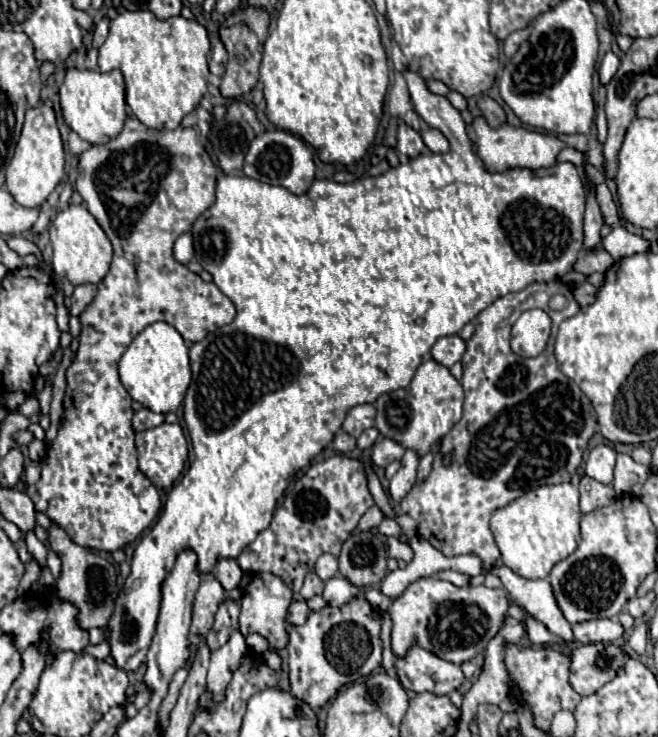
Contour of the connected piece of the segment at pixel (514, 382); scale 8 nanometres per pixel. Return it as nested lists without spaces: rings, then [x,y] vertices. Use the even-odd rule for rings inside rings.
[[[554,280],[552,284],[534,282],[520,292],[500,296],[496,302],[492,302],[476,316],[476,332],[466,342],[466,350],[476,350],[476,354],[470,360],[470,364],[464,366],[464,416],[442,440],[440,452],[434,454],[434,468],[430,476],[422,484],[414,484],[414,488],[402,500],[402,512],[406,512],[418,522],[420,538],[426,538],[444,556],[476,554],[484,560],[486,566],[492,566],[500,558],[500,550],[494,538],[474,538],[474,534],[482,536],[490,532],[492,512],[516,500],[524,492],[544,484],[570,482],[570,478],[582,464],[582,454],[586,452],[588,442],[596,434],[596,412],[590,400],[580,390],[580,386],[558,370],[552,338],[544,354],[536,358],[520,358],[512,352],[510,326],[522,312],[530,308],[542,308],[552,318],[552,334],[556,336],[560,322],[568,316],[574,316],[580,310],[580,304],[572,296],[572,286],[560,280]],[[554,294],[564,294],[568,298],[568,304],[562,310],[550,310],[548,302]],[[448,454],[452,454],[452,464],[444,464],[444,456]]]

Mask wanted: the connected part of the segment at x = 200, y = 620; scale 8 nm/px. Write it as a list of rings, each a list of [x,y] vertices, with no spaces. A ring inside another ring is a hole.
[[[206,576],[196,592],[196,598],[194,598],[194,612],[192,612],[192,632],[194,634],[206,634],[210,628],[212,628],[212,622],[214,622],[214,614],[218,610],[218,604],[224,600],[224,598],[240,598],[242,592],[236,588],[232,592],[224,590],[222,584],[212,578],[212,576]]]

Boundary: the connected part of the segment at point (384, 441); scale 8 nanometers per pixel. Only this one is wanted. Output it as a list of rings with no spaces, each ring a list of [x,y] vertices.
[[[380,438],[374,446],[372,446],[372,456],[370,462],[374,466],[388,466],[392,460],[400,460],[404,456],[404,448],[398,442],[392,442],[390,438]]]

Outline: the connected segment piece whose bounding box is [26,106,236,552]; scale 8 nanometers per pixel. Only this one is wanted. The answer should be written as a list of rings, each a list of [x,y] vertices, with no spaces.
[[[198,106],[194,108],[194,112],[190,116],[184,118],[184,122],[176,128],[176,130],[152,130],[152,128],[146,128],[138,118],[134,116],[128,116],[126,122],[124,122],[124,128],[122,132],[108,140],[106,144],[94,144],[90,146],[86,152],[80,154],[80,164],[78,164],[78,180],[76,180],[76,190],[80,192],[80,196],[84,198],[90,214],[98,220],[98,224],[102,226],[102,230],[106,232],[106,236],[110,238],[112,246],[114,246],[114,260],[110,264],[110,272],[98,282],[98,294],[96,298],[92,300],[92,304],[86,306],[86,310],[80,314],[80,324],[82,324],[82,332],[78,336],[78,352],[70,364],[70,368],[66,370],[66,380],[68,380],[68,386],[66,386],[66,396],[64,396],[64,414],[62,414],[62,424],[58,428],[58,436],[56,440],[48,446],[46,450],[46,456],[42,458],[40,466],[42,466],[42,476],[36,484],[28,486],[26,488],[26,494],[30,496],[30,500],[34,502],[36,510],[38,512],[44,512],[56,526],[60,526],[72,542],[76,542],[78,546],[82,548],[92,548],[92,550],[106,550],[106,552],[114,552],[118,548],[124,548],[126,544],[134,542],[158,516],[160,512],[160,494],[156,490],[156,486],[140,472],[138,468],[138,454],[136,454],[136,446],[134,446],[134,428],[132,428],[132,418],[134,410],[132,408],[132,398],[130,394],[126,392],[126,388],[122,386],[120,378],[118,378],[118,362],[122,358],[122,354],[126,352],[126,348],[130,346],[130,342],[136,338],[136,334],[140,330],[144,330],[144,326],[152,324],[152,322],[158,322],[158,320],[164,320],[168,322],[170,326],[176,326],[176,330],[180,330],[182,338],[186,342],[200,342],[206,338],[206,334],[214,332],[216,328],[220,326],[226,326],[234,320],[236,316],[236,308],[232,304],[232,300],[228,296],[224,296],[220,292],[220,288],[216,284],[208,284],[204,282],[198,274],[194,274],[192,270],[188,270],[186,264],[180,264],[176,258],[174,258],[174,242],[180,234],[188,232],[190,230],[190,224],[194,224],[194,220],[208,210],[208,206],[212,206],[214,198],[216,198],[216,180],[218,180],[218,166],[212,162],[212,158],[208,156],[206,152],[206,138],[208,138],[208,132],[210,132],[210,122],[212,122],[212,114]]]

